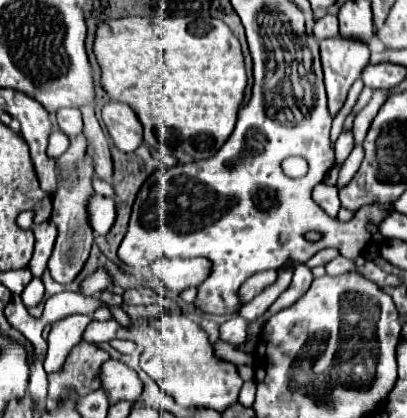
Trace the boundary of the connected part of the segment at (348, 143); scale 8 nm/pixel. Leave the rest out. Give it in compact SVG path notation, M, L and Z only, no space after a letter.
M344 129L340 133L340 137L336 139L336 161L338 163L344 163L346 157L350 155L350 151L354 149L354 135L352 135L352 129Z

